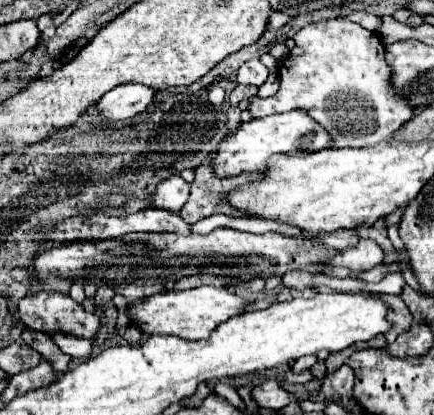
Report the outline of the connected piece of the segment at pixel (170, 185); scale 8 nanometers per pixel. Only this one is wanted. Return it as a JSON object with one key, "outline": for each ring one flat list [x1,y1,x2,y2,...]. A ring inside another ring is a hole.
{"outline":[[171,176,157,186,157,192,153,196,153,206,161,210,179,212,187,202,189,194,191,194,191,184,185,182,181,176]]}

